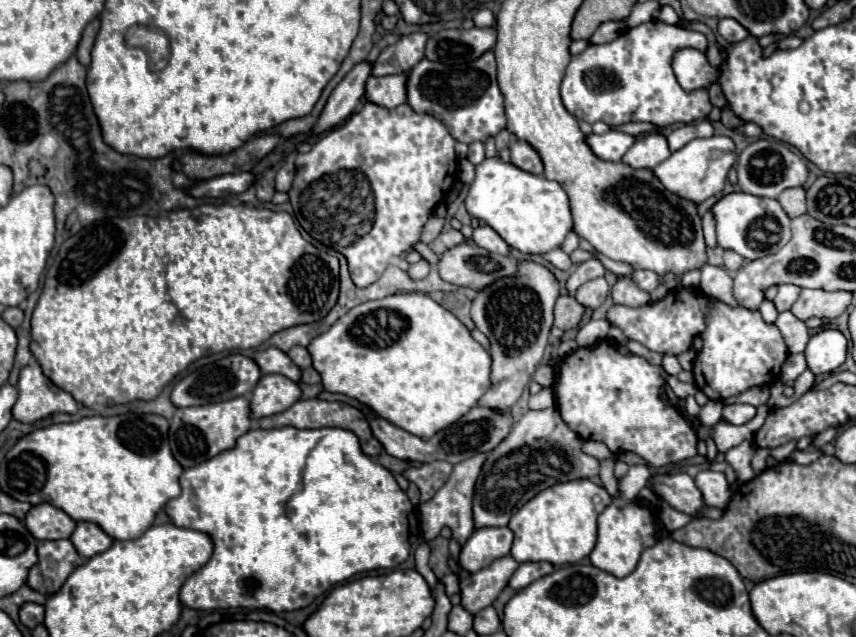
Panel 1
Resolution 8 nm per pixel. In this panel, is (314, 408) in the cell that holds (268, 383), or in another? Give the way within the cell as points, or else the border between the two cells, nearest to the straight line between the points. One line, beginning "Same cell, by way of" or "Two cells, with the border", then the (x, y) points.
Two cells, with the border (255, 423), (260, 418), (273, 416), (288, 410), (290, 406), (293, 406), (301, 399)

